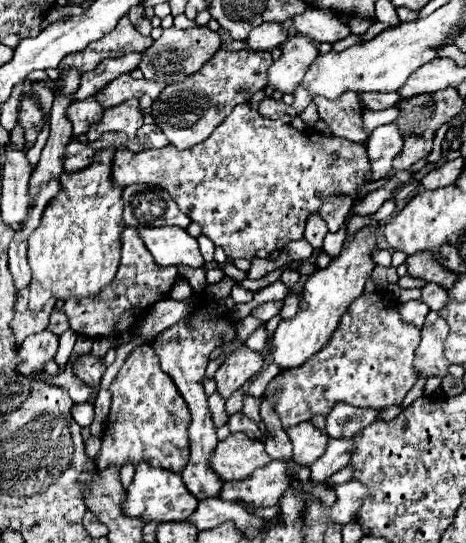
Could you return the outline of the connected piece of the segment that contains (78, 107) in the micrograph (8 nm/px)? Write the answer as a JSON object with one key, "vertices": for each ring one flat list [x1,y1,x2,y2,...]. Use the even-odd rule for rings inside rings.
{"vertices":[[94,96,80,102,72,102,66,110,66,118,72,122,72,136,78,138,80,134,86,134,92,124,102,120,102,112,104,110]]}

